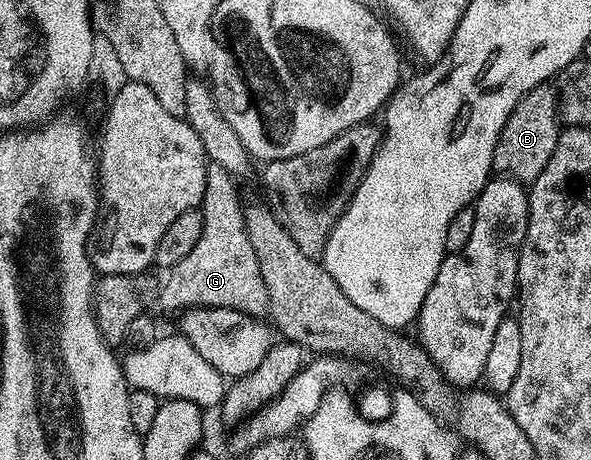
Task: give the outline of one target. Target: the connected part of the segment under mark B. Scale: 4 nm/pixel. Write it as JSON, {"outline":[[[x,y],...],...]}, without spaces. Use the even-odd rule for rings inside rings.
{"outline":[[[540,83],[523,97],[523,101],[519,101],[519,105],[515,105],[511,117],[507,117],[507,125],[503,125],[503,133],[499,133],[499,141],[495,145],[493,171],[516,179],[522,185],[533,184],[539,173],[543,173],[543,165],[551,161],[551,153],[555,153],[562,130],[556,86]]]}

